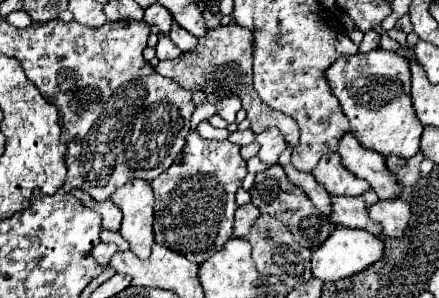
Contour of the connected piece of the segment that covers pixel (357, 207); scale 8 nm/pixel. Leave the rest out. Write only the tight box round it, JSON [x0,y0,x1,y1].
[332,197,386,239]

